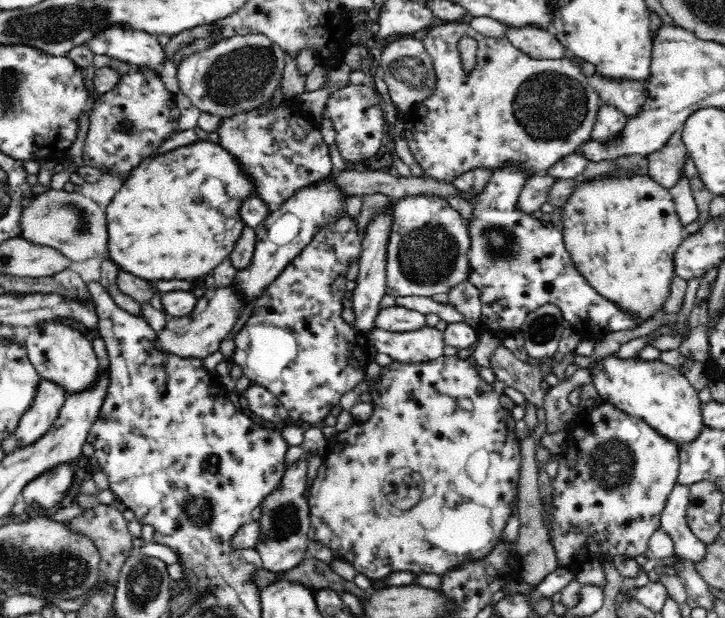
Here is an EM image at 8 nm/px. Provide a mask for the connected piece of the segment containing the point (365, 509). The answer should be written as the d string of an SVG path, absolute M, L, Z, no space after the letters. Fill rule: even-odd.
M442 356L433 361L423 362L423 363L414 363L414 364L404 364L403 362L392 361L390 364L383 366L381 368L380 374L367 386L367 392L370 394L371 404L372 404L372 416L364 422L358 421L355 419L348 429L338 432L335 436L334 441L332 442L330 450L326 452L326 455L323 458L323 463L321 467L317 470L316 477L312 480L310 487L309 505L310 505L310 517L312 517L311 530L309 535L309 540L312 542L320 542L323 547L329 548L336 560L344 561L348 564L351 564L357 573L363 573L372 581L378 580L379 578L384 578L387 574L391 572L411 572L412 574L444 574L447 570L450 570L452 567L459 567L462 563L466 561L471 561L472 559L482 558L486 556L496 544L498 544L498 539L504 537L502 535L502 529L508 520L510 514L510 508L512 508L512 500L514 498L515 490L518 486L519 479L519 462L520 462L520 453L519 453L519 443L516 443L514 439L514 430L510 431L506 424L508 424L509 412L500 405L500 396L501 391L499 387L493 386L484 382L478 371L475 369L475 364L470 363L468 360L460 360L457 356ZM404 480L404 484L408 486L408 508L406 508L406 502L402 502L402 498L394 498L392 496L392 512L388 508L388 502L390 502L390 494L392 494L392 484L394 482L400 482Z

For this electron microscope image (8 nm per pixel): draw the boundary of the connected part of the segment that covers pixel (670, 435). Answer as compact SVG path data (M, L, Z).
M613 354L592 364L597 366L592 383L602 400L610 402L630 417L642 420L678 449L684 444L698 440L705 426L703 404L698 399L698 392L688 383L681 370L676 370L658 359L622 360L612 356Z

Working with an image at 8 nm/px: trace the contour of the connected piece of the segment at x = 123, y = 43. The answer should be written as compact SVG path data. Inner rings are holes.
M112 26L88 43L94 54L104 54L117 64L122 62L156 77L161 77L169 60L157 35L123 26Z

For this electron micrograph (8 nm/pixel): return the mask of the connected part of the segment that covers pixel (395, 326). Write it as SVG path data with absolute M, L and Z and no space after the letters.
M394 305L381 308L374 320L373 328L388 332L410 332L424 325L426 325L426 316Z

